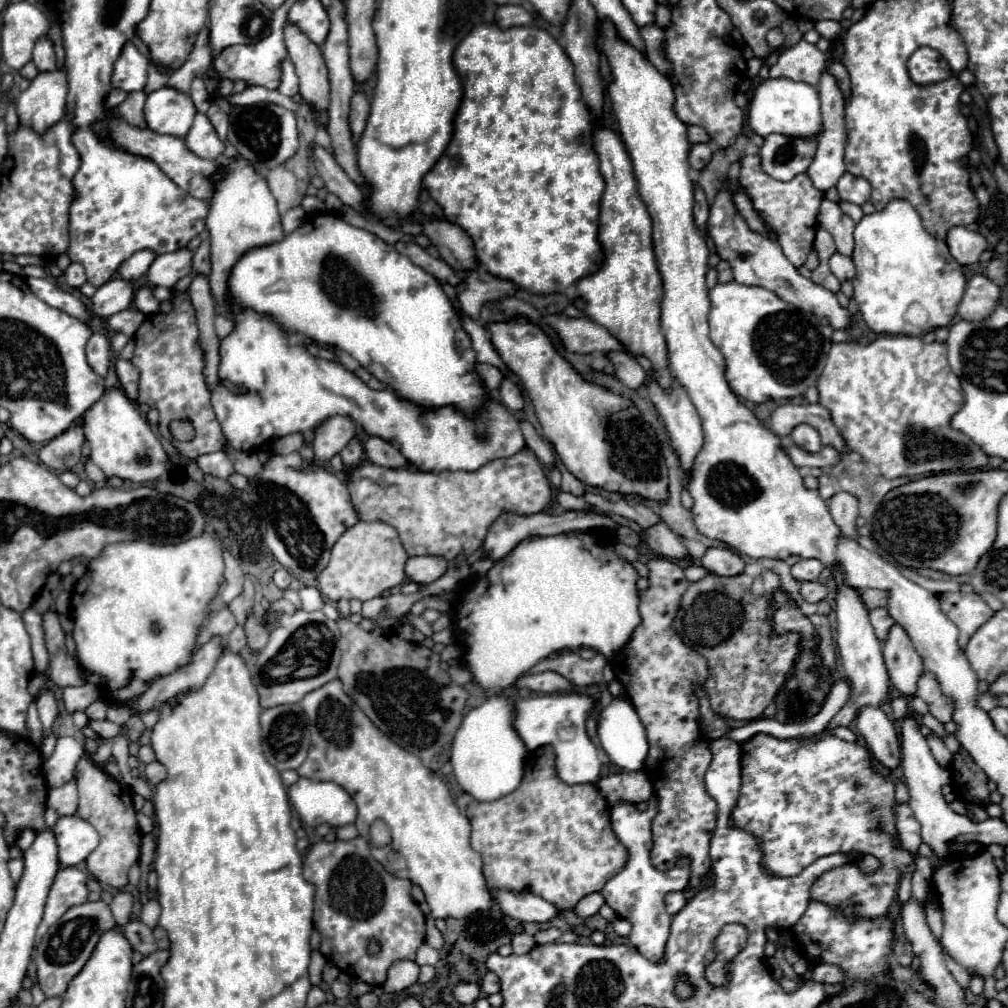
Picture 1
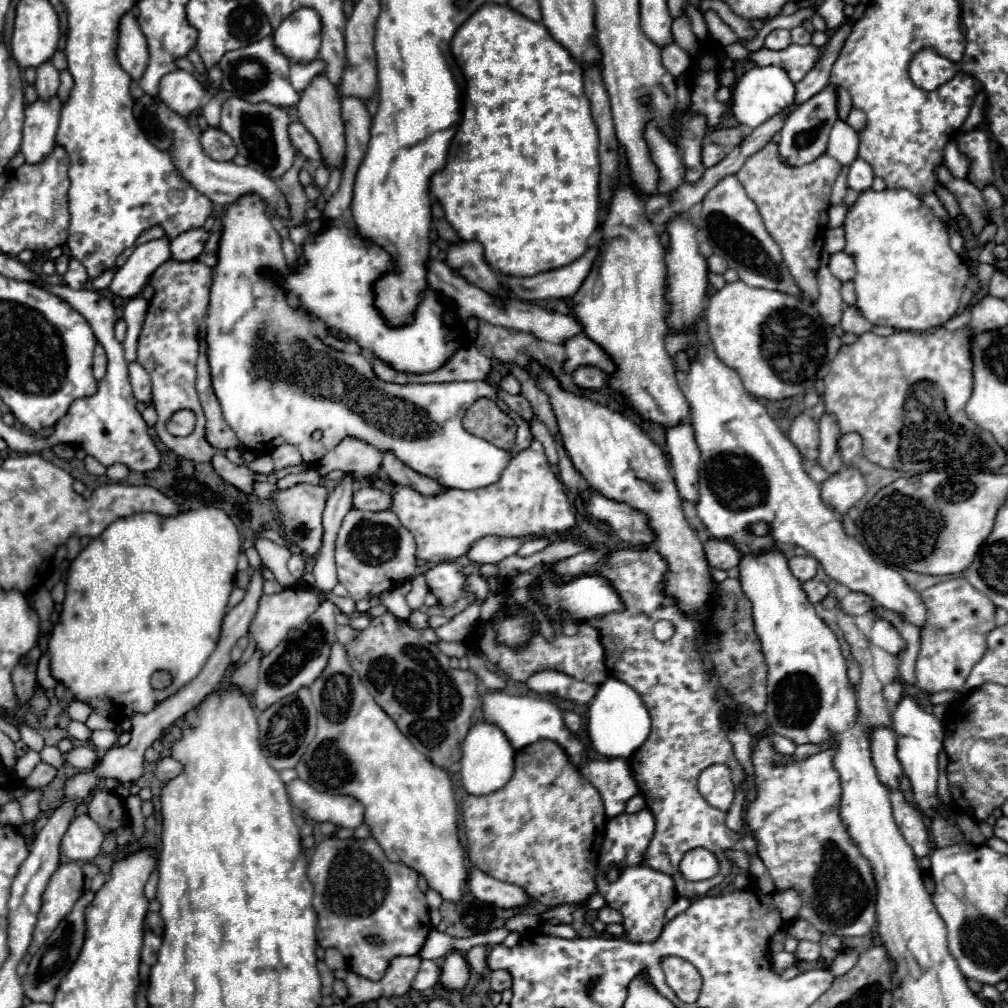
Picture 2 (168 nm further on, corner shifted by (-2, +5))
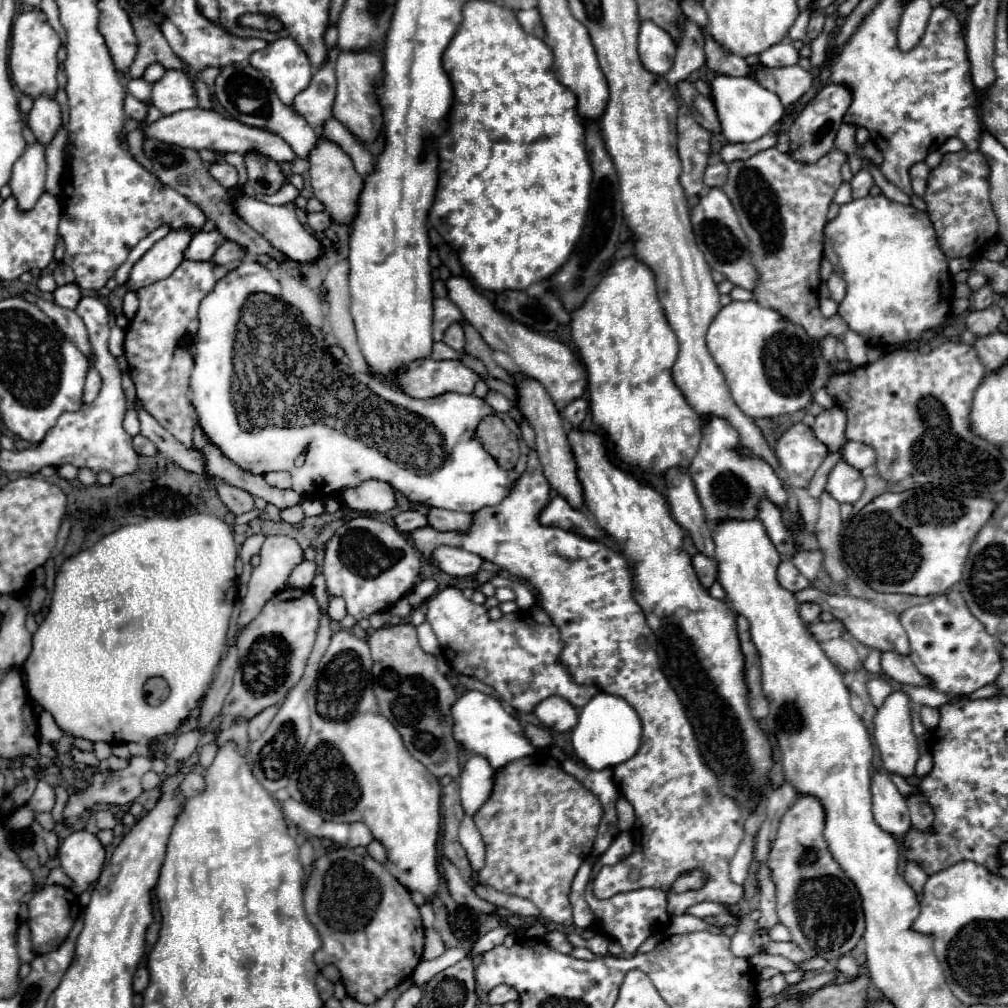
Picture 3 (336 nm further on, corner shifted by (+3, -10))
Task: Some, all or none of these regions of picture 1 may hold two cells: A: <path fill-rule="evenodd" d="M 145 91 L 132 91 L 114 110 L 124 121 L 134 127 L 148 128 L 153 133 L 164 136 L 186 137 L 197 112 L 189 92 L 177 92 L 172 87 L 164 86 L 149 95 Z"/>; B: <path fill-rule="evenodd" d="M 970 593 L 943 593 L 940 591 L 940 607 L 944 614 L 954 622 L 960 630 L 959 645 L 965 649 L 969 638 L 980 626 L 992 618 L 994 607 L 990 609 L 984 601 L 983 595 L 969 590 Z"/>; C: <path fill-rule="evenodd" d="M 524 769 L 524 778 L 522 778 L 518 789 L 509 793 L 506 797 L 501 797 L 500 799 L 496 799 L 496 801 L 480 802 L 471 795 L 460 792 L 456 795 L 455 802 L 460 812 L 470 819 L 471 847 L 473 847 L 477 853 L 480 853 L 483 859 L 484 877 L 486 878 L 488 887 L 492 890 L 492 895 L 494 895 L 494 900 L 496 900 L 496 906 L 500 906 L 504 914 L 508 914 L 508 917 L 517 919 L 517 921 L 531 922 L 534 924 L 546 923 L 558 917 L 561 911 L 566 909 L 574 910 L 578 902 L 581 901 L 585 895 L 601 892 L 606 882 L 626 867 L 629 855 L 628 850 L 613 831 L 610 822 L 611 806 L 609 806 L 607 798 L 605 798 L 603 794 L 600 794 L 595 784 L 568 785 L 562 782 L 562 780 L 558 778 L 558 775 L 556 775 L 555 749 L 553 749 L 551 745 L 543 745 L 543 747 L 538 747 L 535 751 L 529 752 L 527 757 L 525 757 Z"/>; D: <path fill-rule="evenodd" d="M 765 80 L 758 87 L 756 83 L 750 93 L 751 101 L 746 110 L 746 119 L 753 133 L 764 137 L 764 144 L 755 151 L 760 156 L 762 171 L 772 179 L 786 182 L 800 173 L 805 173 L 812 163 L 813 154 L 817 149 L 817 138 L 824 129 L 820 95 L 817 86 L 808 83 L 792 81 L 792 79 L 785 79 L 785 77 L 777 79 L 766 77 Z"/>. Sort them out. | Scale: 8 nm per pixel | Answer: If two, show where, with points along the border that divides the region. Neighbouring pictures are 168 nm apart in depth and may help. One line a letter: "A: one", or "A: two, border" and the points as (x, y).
A: two, border (147, 95), (142, 108), (144, 123), (147, 127)
B: one
C: two, border (492, 890), (506, 889), (517, 892), (531, 892), (552, 902), (561, 910)
D: two, border (764, 137), (771, 133), (779, 133), (785, 136), (797, 136), (805, 139), (816, 138)

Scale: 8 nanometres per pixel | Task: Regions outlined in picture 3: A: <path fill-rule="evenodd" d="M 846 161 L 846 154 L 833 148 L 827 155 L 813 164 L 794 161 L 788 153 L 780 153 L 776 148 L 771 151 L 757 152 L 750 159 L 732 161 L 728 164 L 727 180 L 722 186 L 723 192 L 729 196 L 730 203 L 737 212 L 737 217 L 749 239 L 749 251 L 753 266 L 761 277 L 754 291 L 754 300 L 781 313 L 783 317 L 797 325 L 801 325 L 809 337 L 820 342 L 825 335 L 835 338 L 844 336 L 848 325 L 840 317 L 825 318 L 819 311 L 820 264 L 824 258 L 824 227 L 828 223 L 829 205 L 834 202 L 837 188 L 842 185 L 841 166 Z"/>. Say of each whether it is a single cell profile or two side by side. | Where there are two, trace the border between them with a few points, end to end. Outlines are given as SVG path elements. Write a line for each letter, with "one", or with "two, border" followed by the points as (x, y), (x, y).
A: one

